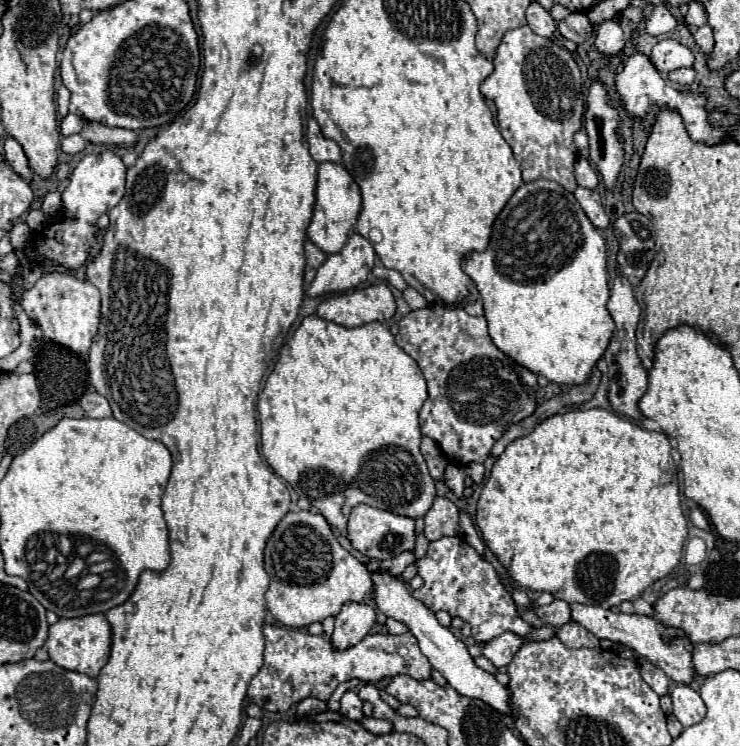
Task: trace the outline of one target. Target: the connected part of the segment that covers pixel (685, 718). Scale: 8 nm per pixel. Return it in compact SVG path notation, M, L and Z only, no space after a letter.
M675 685L671 697L673 697L673 715L685 727L691 727L705 717L705 703L701 695L689 685Z

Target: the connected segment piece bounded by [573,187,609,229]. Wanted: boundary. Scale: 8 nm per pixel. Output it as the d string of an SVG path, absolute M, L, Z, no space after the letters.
M577 187L575 189L575 199L579 201L579 205L583 207L585 215L591 219L591 223L599 229L605 229L609 225L609 217L605 215L603 211L603 205L601 205L601 197L597 191L591 191L591 189L585 189L585 187Z

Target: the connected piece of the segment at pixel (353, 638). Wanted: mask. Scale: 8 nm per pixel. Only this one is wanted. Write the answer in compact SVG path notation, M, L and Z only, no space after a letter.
M347 603L335 617L335 631L329 639L333 649L357 645L375 625L375 609L367 603Z

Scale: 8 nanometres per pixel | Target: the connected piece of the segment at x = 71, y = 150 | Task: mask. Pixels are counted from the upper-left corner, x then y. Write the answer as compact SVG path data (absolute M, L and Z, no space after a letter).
M67 135L67 137L63 137L63 141L61 141L63 153L69 153L69 155L75 155L75 153L83 151L85 145L87 145L87 141L85 141L81 135Z

